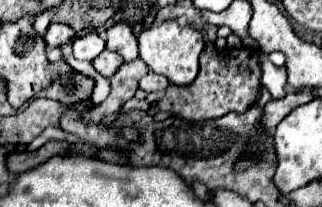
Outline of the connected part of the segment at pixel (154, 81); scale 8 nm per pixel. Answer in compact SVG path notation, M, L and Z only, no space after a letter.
M148 73L140 79L140 89L146 91L146 93L152 93L152 91L164 91L168 87L168 79L164 75L158 75L158 73Z

